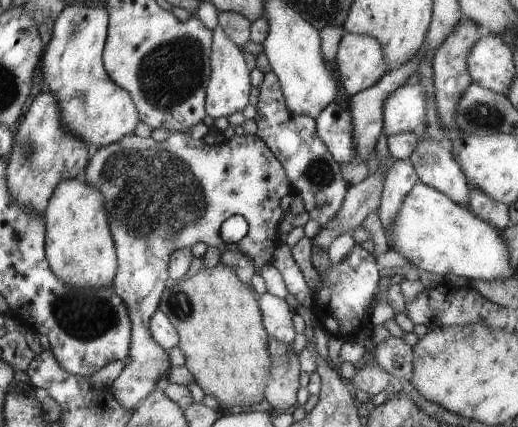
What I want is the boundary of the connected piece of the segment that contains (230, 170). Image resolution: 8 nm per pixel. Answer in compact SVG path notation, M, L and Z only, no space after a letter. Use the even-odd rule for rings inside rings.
M172 132L165 141L155 141L151 136L142 138L135 134L126 135L118 142L100 147L89 159L82 178L91 187L99 189L105 197L107 219L111 228L111 237L116 249L117 275L112 288L126 303L134 324L133 342L130 344L131 361L125 366L119 377L110 385L111 391L127 409L135 409L153 390L167 380L167 371L171 363L166 349L149 335L150 319L158 310L162 295L170 284L169 265L174 251L190 249L195 243L203 242L209 251L241 251L253 259L255 275L265 265L271 264L277 248L277 227L281 219L279 201L283 195L293 190L281 160L267 147L266 141L255 135L233 136L215 145L195 141L184 132ZM232 215L241 215L249 223L249 231L237 243L225 243L221 239L221 225Z

